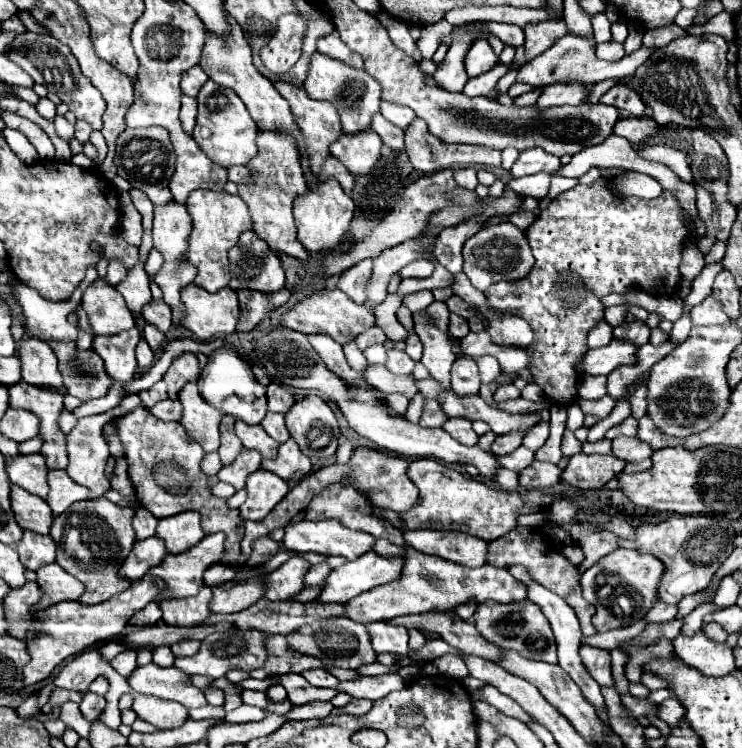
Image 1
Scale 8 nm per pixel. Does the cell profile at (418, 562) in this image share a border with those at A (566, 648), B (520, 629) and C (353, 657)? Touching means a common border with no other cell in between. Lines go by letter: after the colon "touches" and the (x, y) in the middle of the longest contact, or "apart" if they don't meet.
A: touches (518, 581)
B: touches (500, 602)
C: touches (356, 620)

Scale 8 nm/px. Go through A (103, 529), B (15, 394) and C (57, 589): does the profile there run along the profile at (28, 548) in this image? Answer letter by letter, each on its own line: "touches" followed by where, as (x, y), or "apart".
A: touches (56, 547)
B: apart
C: touches (45, 565)

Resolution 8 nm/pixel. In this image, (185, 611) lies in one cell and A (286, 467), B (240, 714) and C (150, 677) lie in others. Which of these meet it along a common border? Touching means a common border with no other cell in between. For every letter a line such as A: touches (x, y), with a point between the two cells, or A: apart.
A: apart
B: apart
C: apart

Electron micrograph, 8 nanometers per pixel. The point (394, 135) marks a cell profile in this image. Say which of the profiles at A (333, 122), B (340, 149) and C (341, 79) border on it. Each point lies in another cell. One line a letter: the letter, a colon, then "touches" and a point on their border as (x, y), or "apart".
A: apart
B: touches (378, 135)
C: touches (372, 118)

